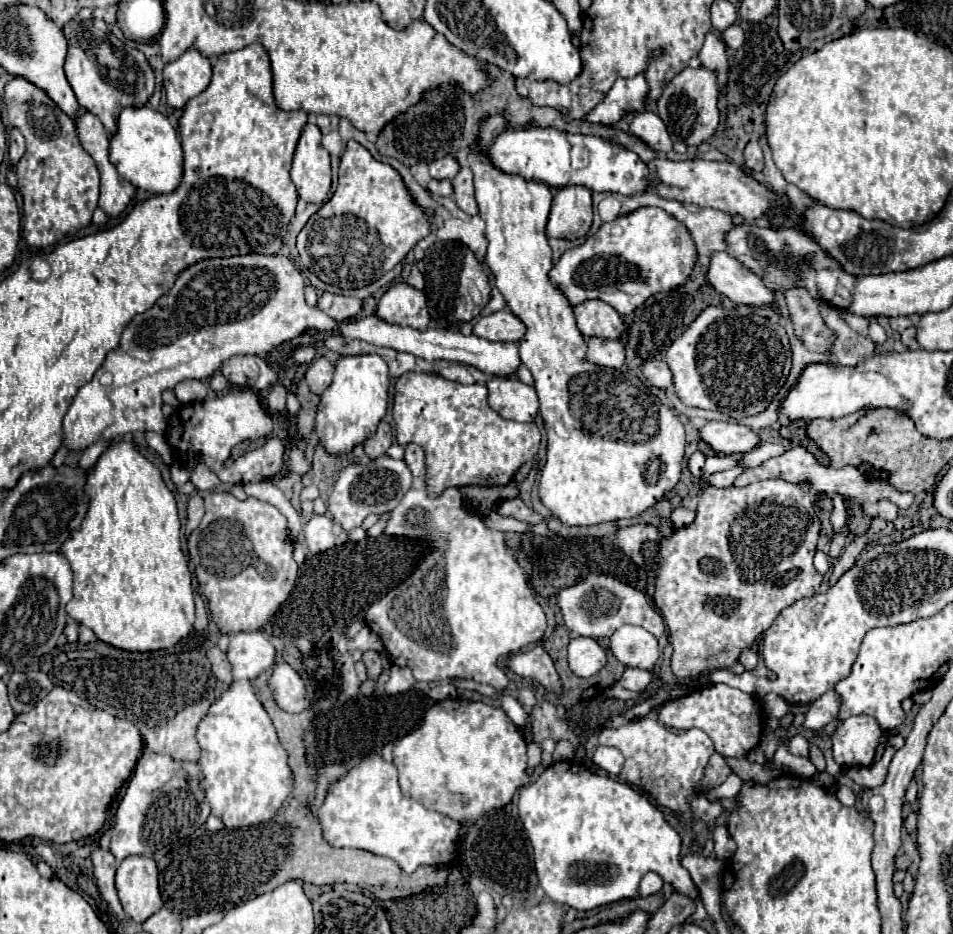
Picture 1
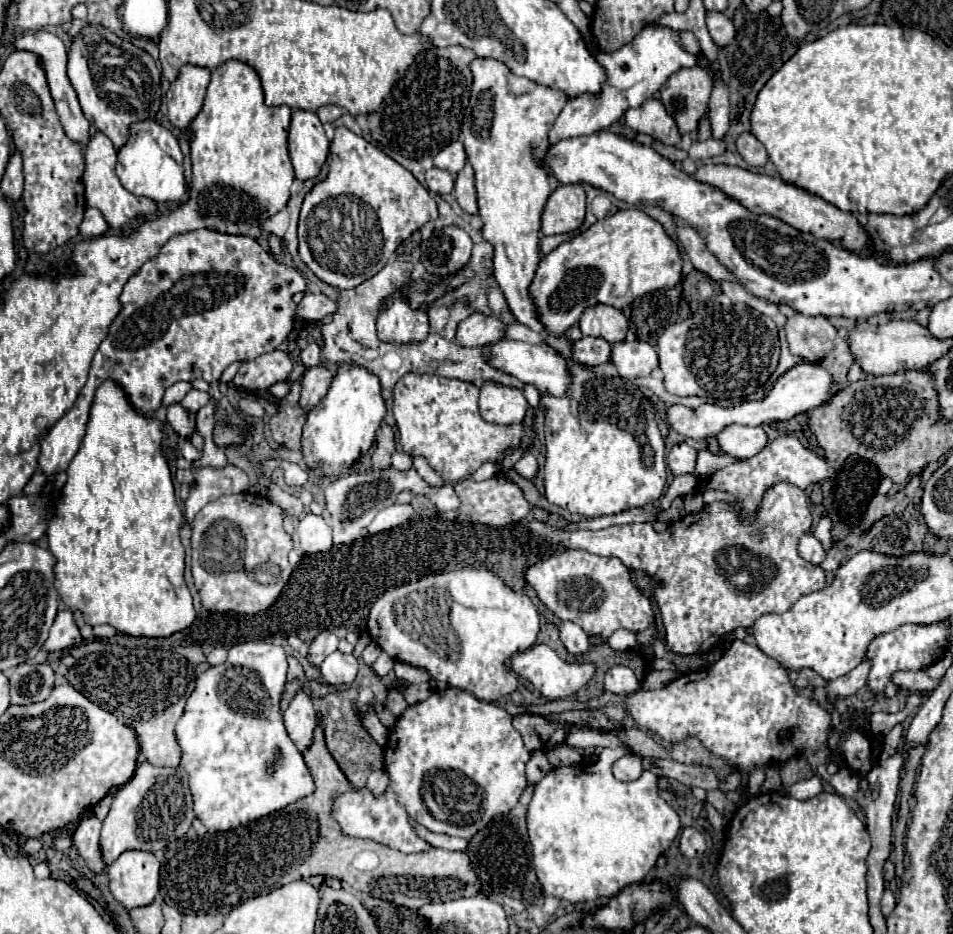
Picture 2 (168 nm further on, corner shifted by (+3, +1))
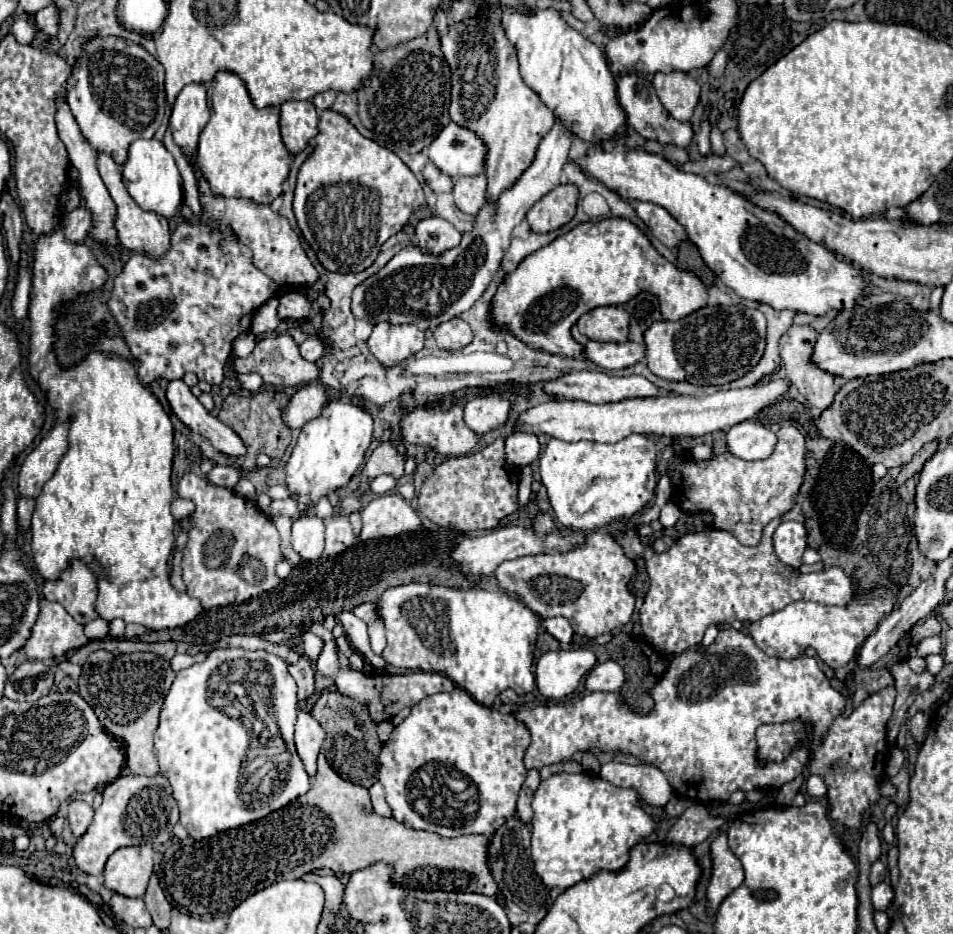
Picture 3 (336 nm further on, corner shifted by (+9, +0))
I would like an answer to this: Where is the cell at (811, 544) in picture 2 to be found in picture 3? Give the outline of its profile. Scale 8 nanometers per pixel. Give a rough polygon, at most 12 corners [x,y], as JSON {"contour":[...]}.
{"contour":[[781,521],[773,549],[781,563],[799,569],[807,549],[803,523]]}

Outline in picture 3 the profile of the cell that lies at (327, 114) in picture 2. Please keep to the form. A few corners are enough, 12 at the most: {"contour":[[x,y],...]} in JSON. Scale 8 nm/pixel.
{"contour":[[333,91],[315,95],[313,103],[319,111],[331,109],[335,101]]}

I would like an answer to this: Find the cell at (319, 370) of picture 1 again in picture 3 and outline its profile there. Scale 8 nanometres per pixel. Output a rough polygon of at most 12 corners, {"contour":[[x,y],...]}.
{"contour":[[303,385],[283,409],[289,429],[303,429],[321,415],[327,391]]}

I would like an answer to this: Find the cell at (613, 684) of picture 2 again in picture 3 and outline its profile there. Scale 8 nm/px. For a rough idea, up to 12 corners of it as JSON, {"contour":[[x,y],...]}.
{"contour":[[615,661],[597,663],[587,691],[619,691],[625,681]]}

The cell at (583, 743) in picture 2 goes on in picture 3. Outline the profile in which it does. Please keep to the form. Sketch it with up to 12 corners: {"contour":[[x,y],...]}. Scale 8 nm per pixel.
{"contour":[[721,833],[711,845],[707,915],[743,883],[743,867]]}

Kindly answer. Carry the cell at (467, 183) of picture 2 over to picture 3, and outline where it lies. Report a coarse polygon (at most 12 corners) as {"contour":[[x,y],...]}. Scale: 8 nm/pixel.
{"contour":[[485,175],[457,177],[457,209],[475,217],[487,203]]}

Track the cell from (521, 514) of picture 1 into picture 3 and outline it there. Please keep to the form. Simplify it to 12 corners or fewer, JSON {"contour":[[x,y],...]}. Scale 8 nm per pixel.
{"contour":[[499,437],[443,459],[419,513],[465,533],[519,509],[519,471]]}

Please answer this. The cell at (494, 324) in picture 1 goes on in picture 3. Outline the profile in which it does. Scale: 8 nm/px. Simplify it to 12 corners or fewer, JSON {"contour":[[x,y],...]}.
{"contour":[[463,319],[435,327],[433,339],[443,351],[471,343],[473,331]]}

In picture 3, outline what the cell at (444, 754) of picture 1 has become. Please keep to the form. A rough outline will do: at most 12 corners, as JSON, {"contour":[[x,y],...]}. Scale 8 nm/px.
{"contour":[[459,687],[379,755],[393,819],[493,835],[531,735]]}

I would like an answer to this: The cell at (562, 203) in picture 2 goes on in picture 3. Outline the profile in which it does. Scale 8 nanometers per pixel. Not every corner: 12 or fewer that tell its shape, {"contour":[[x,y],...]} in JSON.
{"contour":[[557,185],[527,213],[531,231],[549,233],[575,215],[577,187]]}

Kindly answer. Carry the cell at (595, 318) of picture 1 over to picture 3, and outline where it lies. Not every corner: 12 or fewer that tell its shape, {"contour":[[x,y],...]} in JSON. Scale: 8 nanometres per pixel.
{"contour":[[597,307],[577,327],[587,339],[623,343],[631,315]]}

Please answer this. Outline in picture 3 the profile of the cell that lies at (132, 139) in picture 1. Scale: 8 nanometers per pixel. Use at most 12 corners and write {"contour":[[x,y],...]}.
{"contour":[[137,139],[123,165],[143,211],[181,215],[183,181],[157,139]]}

